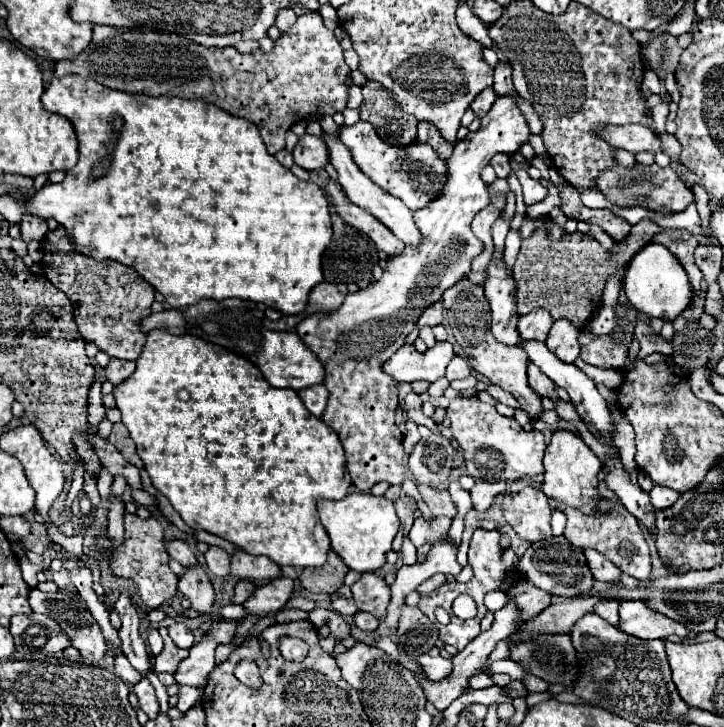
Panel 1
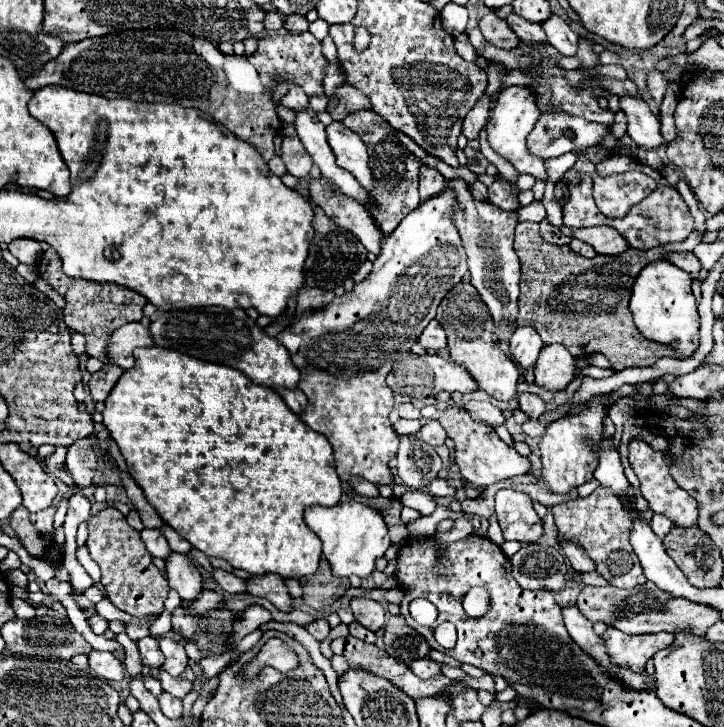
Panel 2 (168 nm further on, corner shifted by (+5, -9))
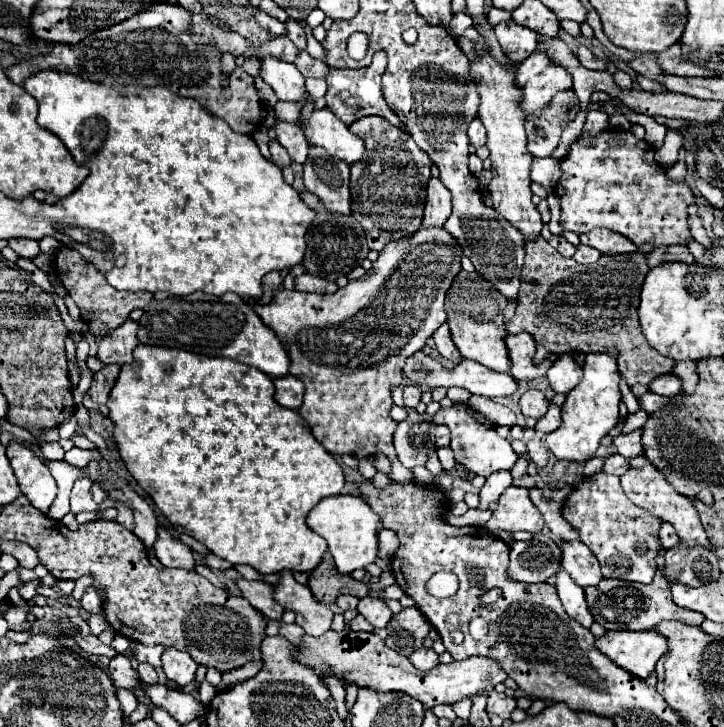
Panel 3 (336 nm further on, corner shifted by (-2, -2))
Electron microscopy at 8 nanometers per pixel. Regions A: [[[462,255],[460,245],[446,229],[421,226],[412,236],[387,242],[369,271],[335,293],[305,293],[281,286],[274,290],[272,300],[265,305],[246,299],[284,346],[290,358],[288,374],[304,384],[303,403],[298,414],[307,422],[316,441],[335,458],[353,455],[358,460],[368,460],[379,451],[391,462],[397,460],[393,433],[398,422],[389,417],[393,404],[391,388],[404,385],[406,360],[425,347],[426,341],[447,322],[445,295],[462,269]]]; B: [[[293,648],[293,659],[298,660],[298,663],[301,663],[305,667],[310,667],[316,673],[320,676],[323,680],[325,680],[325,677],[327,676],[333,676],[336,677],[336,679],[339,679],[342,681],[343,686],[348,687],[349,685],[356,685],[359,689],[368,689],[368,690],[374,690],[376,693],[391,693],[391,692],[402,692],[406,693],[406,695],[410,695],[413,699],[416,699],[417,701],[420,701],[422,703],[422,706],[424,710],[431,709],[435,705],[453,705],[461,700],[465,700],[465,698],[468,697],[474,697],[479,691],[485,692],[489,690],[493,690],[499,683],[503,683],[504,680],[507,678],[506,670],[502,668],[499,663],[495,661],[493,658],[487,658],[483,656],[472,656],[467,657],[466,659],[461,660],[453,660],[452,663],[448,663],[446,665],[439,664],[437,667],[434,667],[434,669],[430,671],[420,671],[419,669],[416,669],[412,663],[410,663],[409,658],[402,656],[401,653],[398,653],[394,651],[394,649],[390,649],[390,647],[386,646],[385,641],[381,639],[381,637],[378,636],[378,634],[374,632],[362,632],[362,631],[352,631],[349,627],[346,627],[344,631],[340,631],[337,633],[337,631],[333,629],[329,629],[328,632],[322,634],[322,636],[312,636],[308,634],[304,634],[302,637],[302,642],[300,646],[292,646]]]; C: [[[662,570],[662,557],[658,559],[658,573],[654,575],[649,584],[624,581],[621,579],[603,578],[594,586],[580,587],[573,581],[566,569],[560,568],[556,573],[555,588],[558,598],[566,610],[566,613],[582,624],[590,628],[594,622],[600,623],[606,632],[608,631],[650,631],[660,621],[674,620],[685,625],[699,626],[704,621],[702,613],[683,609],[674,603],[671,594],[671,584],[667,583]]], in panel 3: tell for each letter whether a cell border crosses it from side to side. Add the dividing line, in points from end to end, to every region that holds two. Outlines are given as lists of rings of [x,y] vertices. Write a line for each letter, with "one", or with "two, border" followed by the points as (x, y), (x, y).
A: one
B: one
C: two, border (583, 588), (585, 603), (591, 617), (595, 621)

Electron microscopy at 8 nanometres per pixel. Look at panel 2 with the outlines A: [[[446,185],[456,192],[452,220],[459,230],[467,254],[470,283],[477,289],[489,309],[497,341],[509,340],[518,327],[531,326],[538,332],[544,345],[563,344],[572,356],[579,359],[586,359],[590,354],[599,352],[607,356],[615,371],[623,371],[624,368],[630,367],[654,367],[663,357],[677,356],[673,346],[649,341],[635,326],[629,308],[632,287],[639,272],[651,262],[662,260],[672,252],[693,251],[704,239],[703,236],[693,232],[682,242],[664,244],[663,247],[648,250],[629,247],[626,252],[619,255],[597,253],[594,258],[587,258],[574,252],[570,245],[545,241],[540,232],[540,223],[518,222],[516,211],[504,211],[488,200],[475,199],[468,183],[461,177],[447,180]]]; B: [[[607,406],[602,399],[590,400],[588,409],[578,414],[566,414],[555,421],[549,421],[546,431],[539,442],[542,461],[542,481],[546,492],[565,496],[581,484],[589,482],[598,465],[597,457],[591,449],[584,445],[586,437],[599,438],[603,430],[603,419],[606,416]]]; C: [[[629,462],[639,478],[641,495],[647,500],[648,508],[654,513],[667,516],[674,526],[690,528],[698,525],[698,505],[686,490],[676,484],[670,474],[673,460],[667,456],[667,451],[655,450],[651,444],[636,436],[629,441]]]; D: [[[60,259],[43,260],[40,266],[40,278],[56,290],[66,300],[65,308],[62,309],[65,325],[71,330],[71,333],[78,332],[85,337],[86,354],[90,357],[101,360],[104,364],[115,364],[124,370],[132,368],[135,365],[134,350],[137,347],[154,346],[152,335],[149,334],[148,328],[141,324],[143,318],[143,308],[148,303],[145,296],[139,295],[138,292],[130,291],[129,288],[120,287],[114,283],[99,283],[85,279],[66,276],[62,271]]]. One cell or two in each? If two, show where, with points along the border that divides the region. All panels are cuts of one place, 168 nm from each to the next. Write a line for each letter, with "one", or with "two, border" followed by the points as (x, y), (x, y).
A: two, border (518, 222), (513, 230), (513, 249), (519, 261), (519, 294), (515, 319), (518, 326)
B: one
C: one
D: two, border (139, 322), (125, 323), (110, 336), (106, 343), (106, 355), (110, 362)

